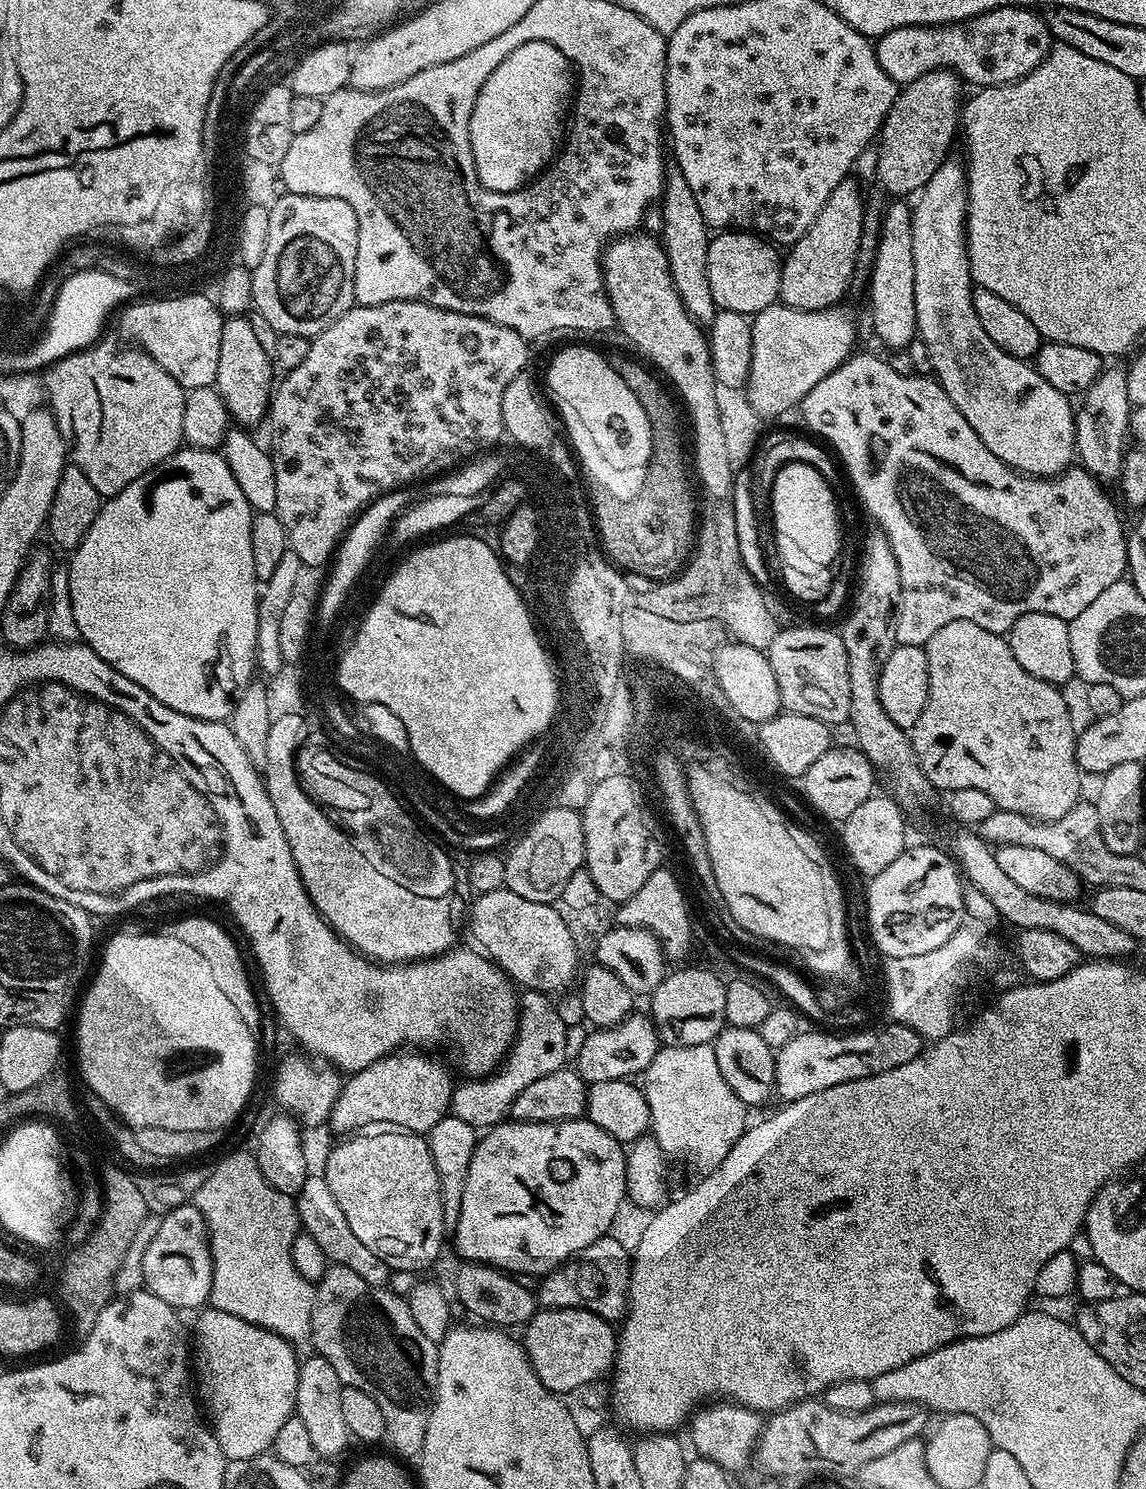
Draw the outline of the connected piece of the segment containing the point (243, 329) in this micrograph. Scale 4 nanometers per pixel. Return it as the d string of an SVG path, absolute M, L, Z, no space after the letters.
M244 316L225 319L214 387L220 391L220 396L228 407L228 415L237 425L252 430L255 424L260 424L263 420L265 423L274 391L272 372L274 373L274 360L262 350L250 322Z

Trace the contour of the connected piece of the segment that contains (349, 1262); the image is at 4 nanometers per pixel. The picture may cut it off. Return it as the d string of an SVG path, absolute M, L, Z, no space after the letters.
M309 1175L307 1182L302 1186L302 1190L296 1193L294 1199L299 1227L308 1233L310 1238L314 1238L318 1242L318 1246L322 1248L322 1254L325 1255L328 1262L346 1266L346 1270L354 1270L358 1274L358 1278L371 1284L384 1286L389 1283L390 1270L386 1266L386 1262L382 1262L382 1258L378 1258L378 1254L371 1252L354 1235L354 1230L350 1230L346 1217L334 1198L334 1193L331 1192L330 1186L326 1186L323 1175Z

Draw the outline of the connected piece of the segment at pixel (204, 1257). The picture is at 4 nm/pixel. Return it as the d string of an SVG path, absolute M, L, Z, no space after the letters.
M189 1202L178 1206L173 1212L163 1213L163 1218L164 1221L159 1227L158 1234L145 1250L144 1284L147 1291L162 1298L162 1302L166 1302L177 1310L203 1309L212 1295L212 1247L208 1241L208 1227L204 1221L204 1215L197 1210L195 1203Z

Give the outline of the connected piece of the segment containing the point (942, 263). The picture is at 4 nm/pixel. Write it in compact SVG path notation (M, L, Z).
M952 159L943 160L911 205L918 340L928 351L935 379L984 445L1017 472L1051 478L1074 460L1074 404L1054 390L1031 363L1016 360L990 342L990 334L982 330L974 314L974 281L968 261L968 177L965 165Z

